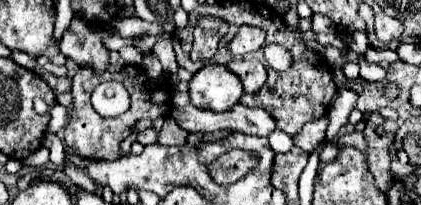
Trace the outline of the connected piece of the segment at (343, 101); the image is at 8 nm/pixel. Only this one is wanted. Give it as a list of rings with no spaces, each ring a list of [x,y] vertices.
[[[350,88],[338,90],[338,94],[334,96],[334,100],[330,104],[330,110],[328,110],[328,116],[330,116],[330,126],[328,126],[328,134],[326,134],[328,140],[334,140],[336,134],[338,134],[338,130],[346,124],[350,112],[356,106],[358,96],[360,94],[354,92],[354,90],[350,90]]]

